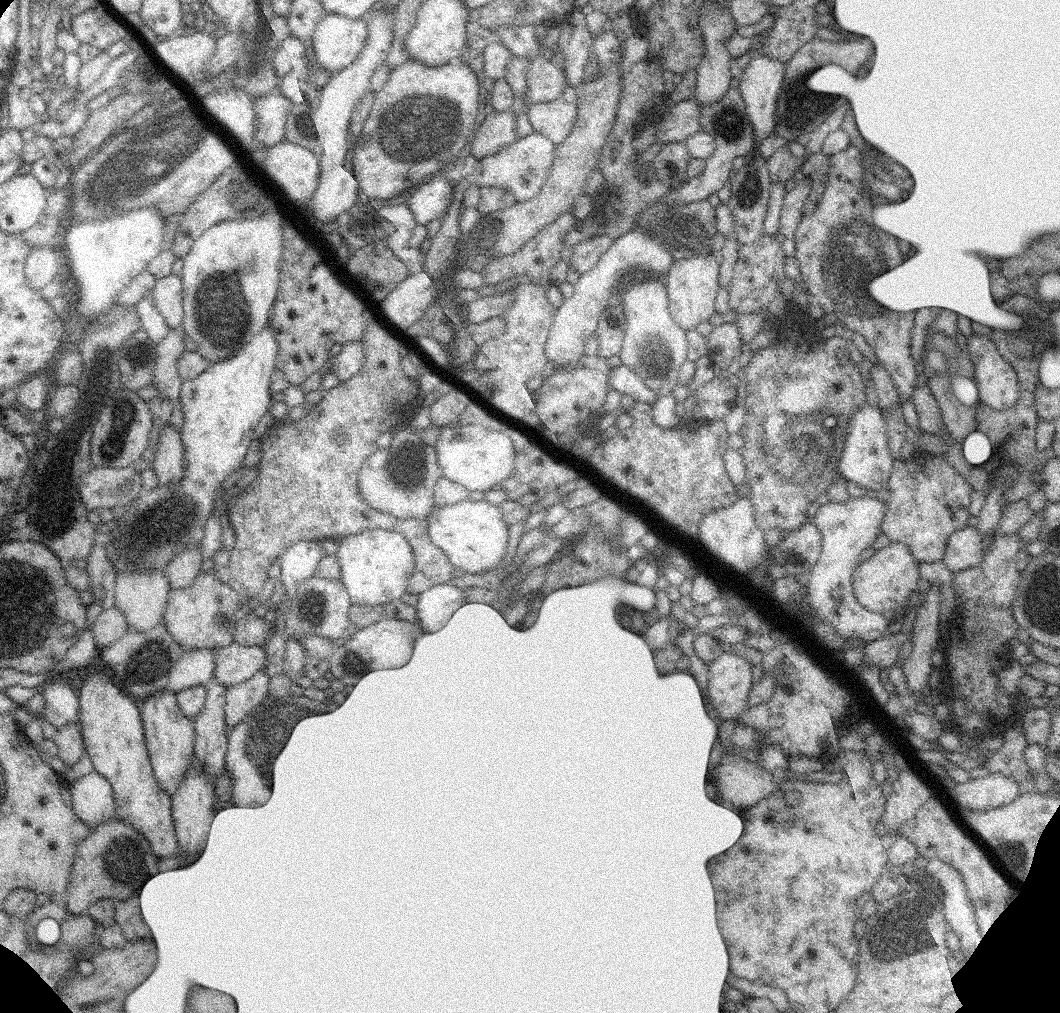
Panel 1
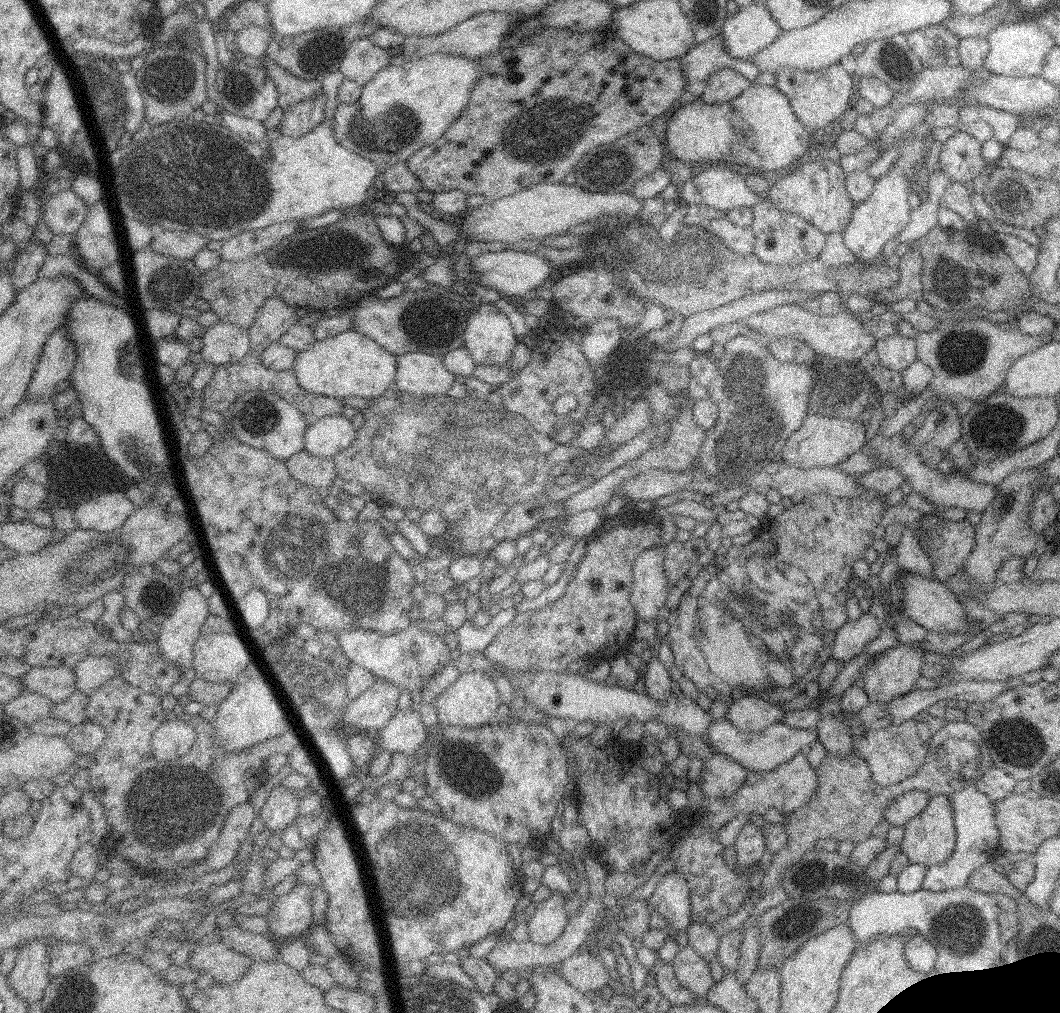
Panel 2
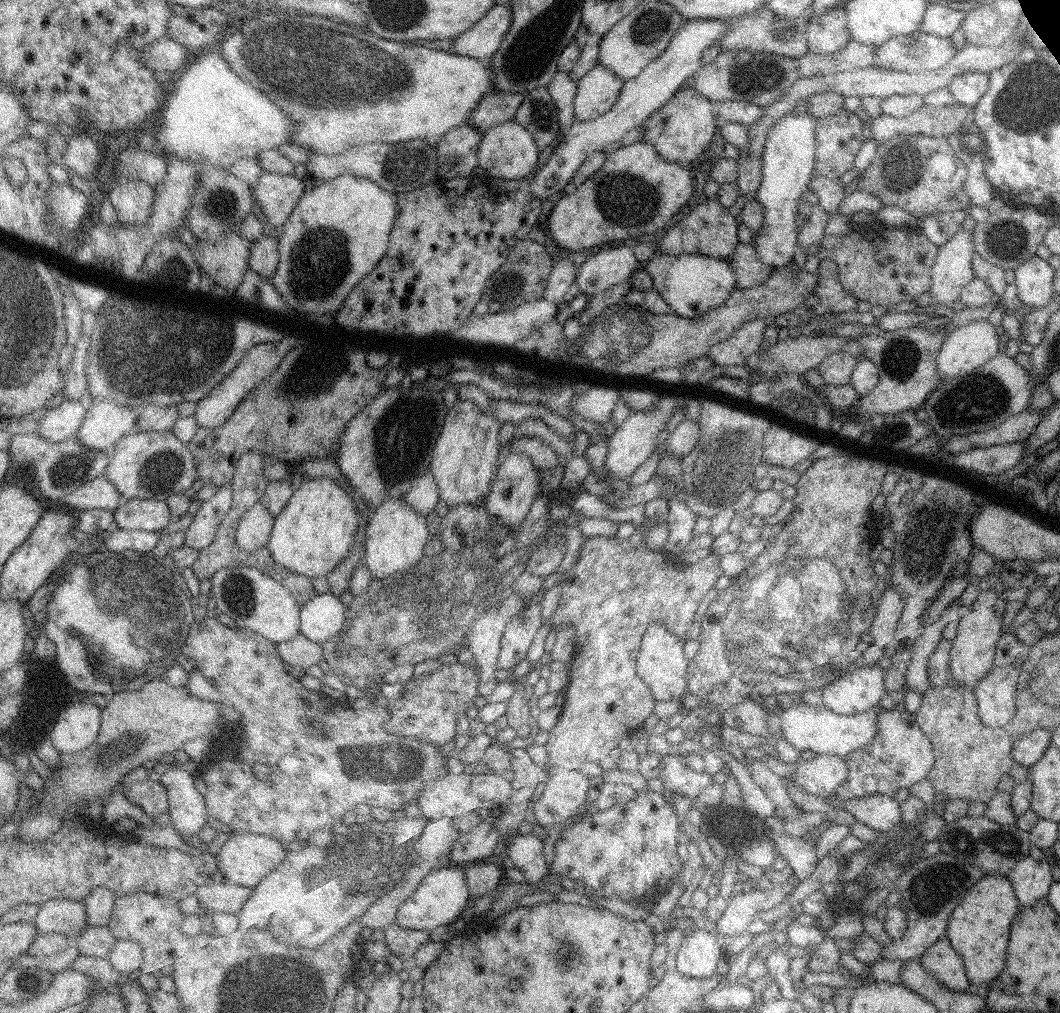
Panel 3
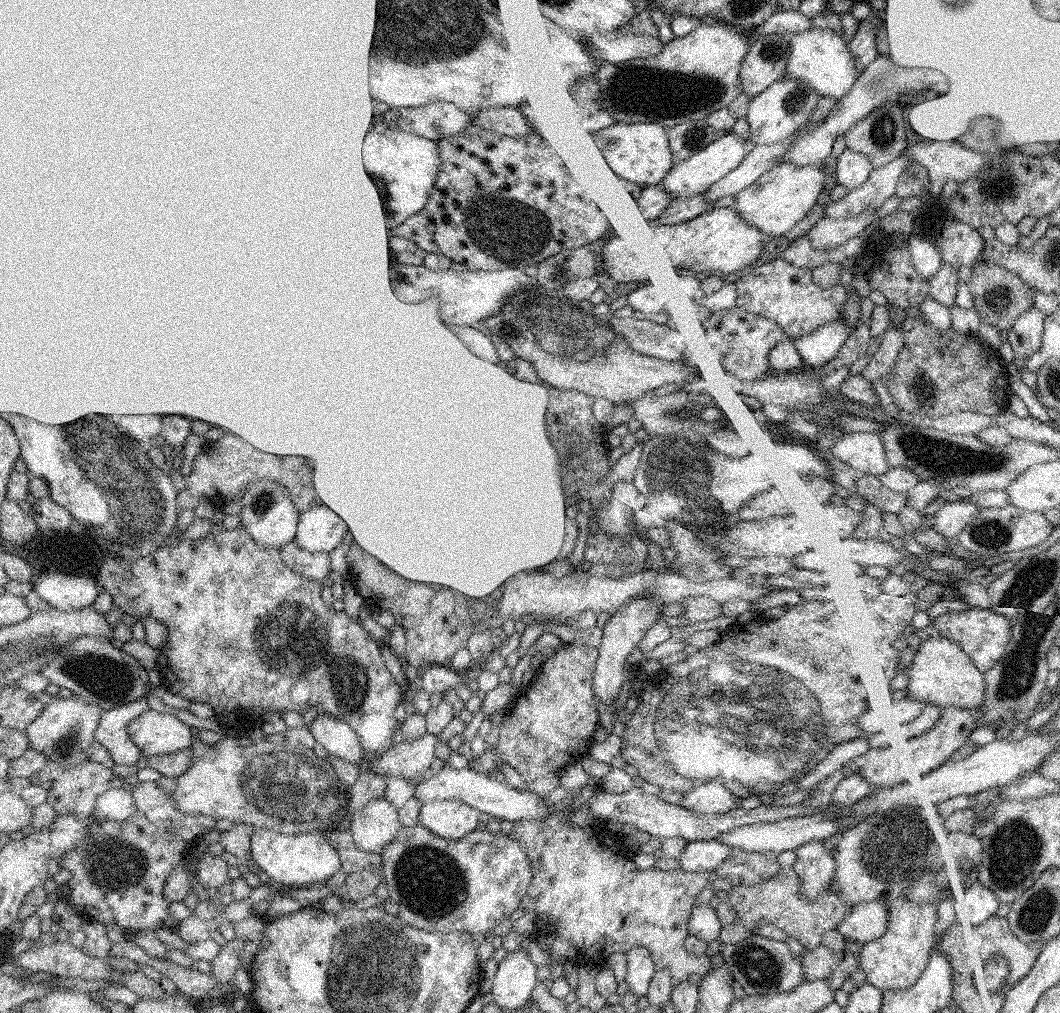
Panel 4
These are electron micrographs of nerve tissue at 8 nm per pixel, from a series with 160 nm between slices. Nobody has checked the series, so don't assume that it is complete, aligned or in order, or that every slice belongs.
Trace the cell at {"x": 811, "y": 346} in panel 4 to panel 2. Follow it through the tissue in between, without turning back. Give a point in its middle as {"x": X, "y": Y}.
{"x": 885, "y": 214}

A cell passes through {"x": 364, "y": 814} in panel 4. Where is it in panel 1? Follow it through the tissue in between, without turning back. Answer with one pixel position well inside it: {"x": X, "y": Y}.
{"x": 740, "y": 779}

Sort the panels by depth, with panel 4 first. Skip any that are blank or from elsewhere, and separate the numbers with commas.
4, 2, 3, 1

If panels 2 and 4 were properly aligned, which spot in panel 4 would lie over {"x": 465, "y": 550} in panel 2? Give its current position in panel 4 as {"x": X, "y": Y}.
{"x": 446, "y": 657}

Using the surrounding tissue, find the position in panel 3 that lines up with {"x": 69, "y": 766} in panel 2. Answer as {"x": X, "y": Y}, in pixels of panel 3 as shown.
{"x": 152, "y": 981}

